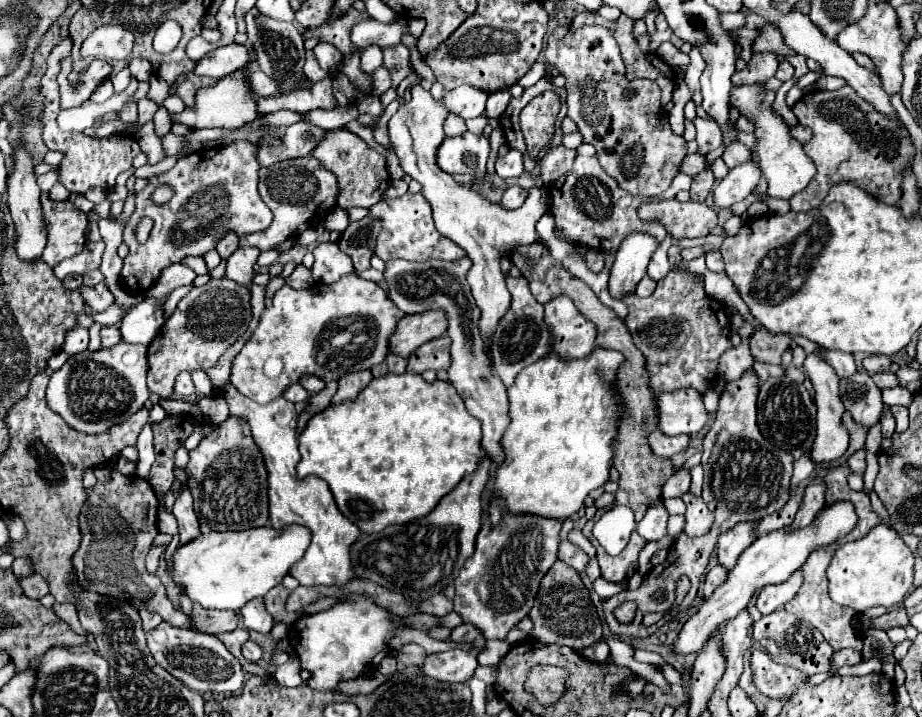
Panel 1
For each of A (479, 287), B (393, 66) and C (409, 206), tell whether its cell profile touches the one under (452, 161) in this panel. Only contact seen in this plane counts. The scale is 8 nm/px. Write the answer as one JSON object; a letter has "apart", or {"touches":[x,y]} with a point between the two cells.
{"A":{"touches":[436,160]},"B":"apart","C":"apart"}

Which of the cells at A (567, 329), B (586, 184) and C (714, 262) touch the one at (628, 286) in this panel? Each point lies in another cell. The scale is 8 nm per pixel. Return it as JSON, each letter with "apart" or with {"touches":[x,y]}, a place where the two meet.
{"A":"apart","B":{"touches":[633,233]},"C":"apart"}

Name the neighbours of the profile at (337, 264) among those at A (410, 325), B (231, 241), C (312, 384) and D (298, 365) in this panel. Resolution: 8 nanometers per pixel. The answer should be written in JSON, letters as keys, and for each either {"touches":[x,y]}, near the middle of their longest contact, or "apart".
{"A":"apart","B":"apart","C":"apart","D":{"touches":[336,280]}}

